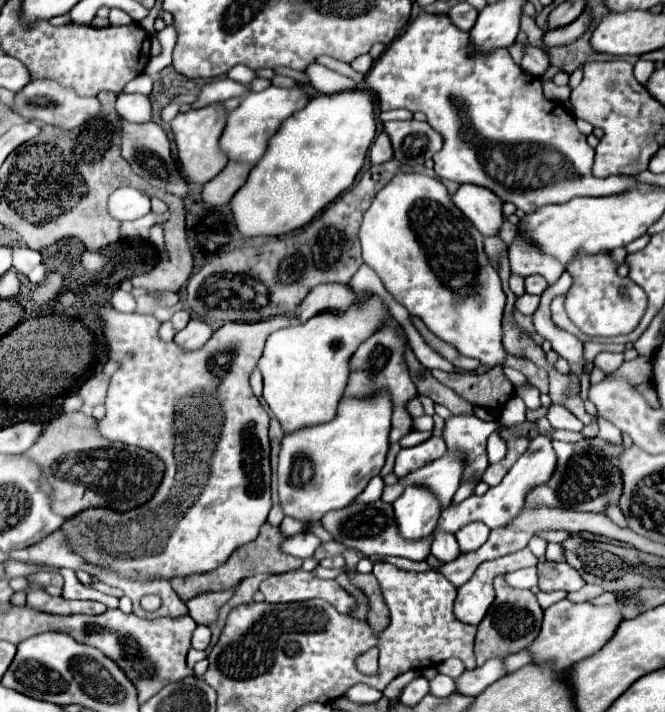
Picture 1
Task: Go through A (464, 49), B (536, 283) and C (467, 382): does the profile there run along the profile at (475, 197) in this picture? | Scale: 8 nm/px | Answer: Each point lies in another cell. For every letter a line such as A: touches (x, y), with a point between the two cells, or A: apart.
A: touches (486, 188)
B: apart
C: apart

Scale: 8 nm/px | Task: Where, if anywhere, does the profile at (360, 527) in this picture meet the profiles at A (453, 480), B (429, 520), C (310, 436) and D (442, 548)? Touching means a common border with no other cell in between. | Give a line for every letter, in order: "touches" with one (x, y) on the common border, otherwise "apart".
A: touches (386, 502)
B: touches (400, 533)
C: touches (336, 509)
D: touches (432, 543)

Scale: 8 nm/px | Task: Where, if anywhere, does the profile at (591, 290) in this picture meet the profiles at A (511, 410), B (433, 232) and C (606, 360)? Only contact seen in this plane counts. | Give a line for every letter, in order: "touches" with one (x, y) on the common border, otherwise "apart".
A: apart
B: apart
C: apart

